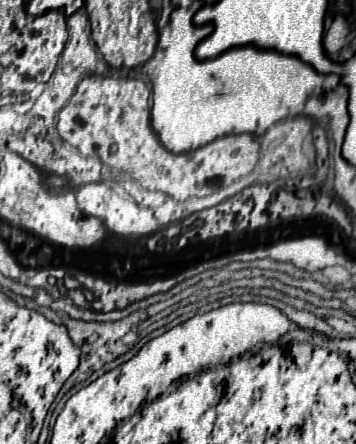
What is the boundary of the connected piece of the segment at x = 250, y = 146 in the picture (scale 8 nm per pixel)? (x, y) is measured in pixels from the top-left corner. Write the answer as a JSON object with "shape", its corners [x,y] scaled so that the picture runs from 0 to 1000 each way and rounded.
{"shape":[[[242,169],[185,241],[163,255],[169,309],[230,349],[270,349],[292,372],[371,394],[404,426],[455,430],[494,453],[539,439],[573,444],[607,417],[646,417],[697,394],[730,354],[730,322],[713,304],[635,304],[545,345],[489,349],[466,340],[421,282],[421,205],[393,178]]]}

